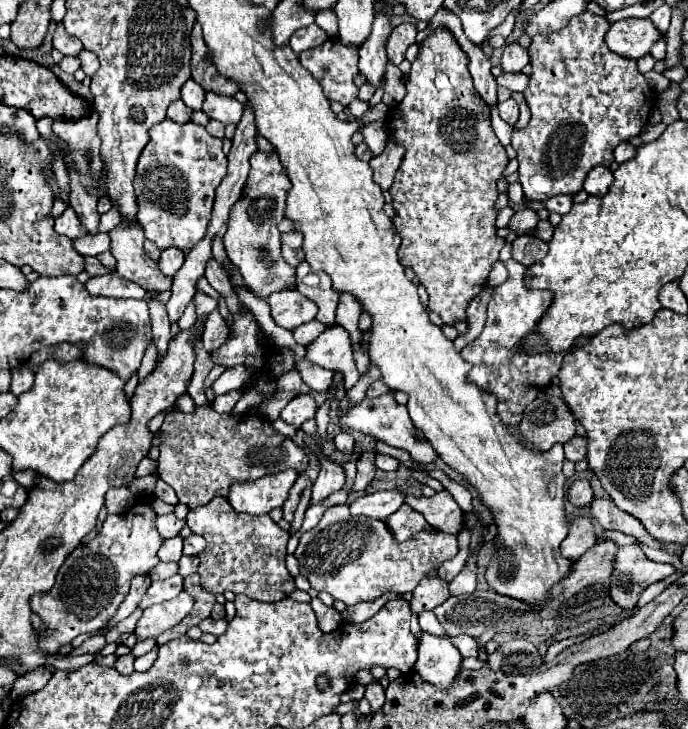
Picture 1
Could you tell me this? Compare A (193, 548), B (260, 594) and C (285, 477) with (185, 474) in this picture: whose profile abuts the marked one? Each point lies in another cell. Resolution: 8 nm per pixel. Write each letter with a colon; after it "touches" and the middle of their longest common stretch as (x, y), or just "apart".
A: apart
B: touches (208, 501)
C: touches (261, 477)

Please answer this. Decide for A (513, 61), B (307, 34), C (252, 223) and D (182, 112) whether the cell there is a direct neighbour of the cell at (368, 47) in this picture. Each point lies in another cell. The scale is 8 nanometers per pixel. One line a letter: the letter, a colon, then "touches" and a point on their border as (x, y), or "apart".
A: apart
B: apart
C: apart
D: apart

